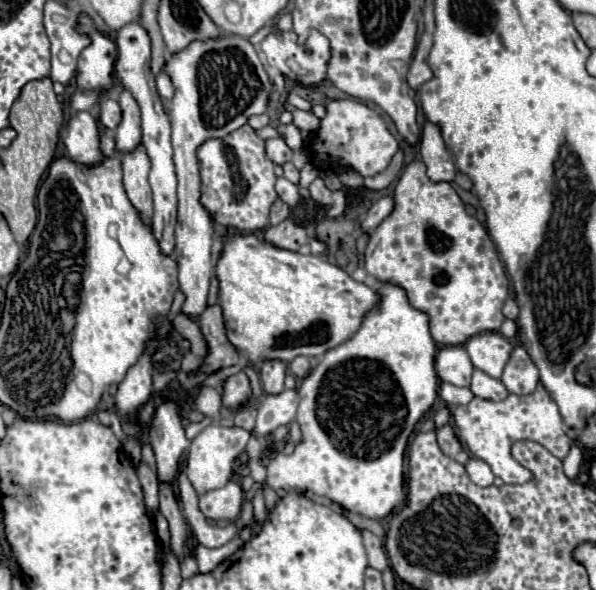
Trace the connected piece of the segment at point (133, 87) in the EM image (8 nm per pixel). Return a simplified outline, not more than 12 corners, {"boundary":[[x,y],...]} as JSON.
{"boundary":[[138,24],[118,36],[116,74],[142,108],[152,162],[154,236],[174,250],[176,172],[170,120]]}

